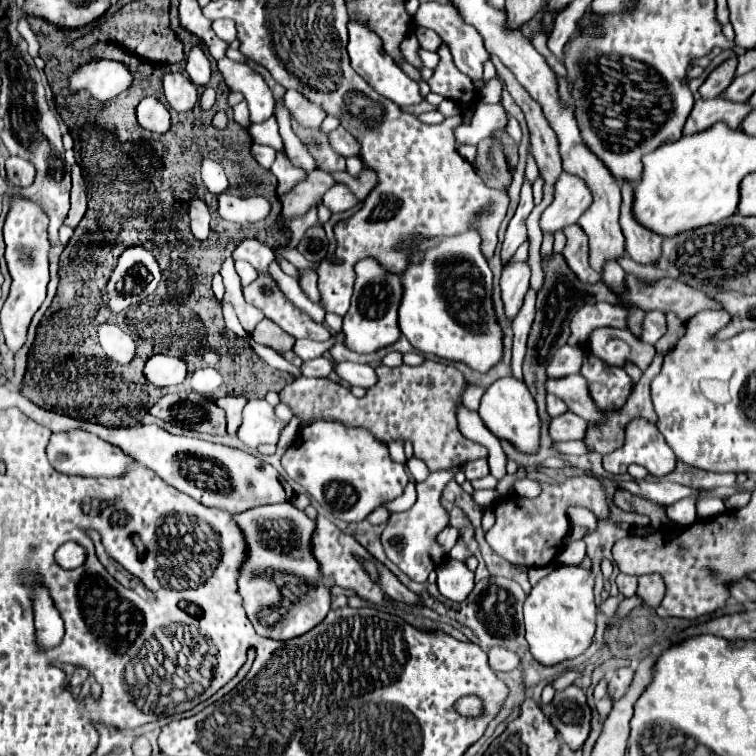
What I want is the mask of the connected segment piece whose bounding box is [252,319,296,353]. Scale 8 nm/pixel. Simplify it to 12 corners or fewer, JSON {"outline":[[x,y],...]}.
{"outline":[[270,319],[256,325],[252,337],[278,353],[292,349],[294,341]]}

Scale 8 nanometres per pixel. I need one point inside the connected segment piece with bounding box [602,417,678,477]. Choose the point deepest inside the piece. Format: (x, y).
(643, 444)

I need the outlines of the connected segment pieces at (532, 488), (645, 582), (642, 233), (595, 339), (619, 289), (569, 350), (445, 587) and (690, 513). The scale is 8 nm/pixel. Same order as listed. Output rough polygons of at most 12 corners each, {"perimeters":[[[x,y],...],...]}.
{"perimeters":[[[525,478],[516,482],[508,495],[528,498],[541,493],[540,484]],[[658,573],[638,577],[638,595],[658,607],[666,585]],[[622,183],[620,225],[626,253],[640,265],[656,265],[662,239],[632,217],[632,185]],[[628,329],[592,331],[588,347],[610,365],[652,363],[652,345]],[[617,261],[604,265],[602,280],[618,296],[625,271]],[[564,345],[548,363],[548,377],[574,375],[582,365],[582,351]],[[462,561],[436,567],[436,585],[450,601],[464,601],[474,573]],[[698,495],[666,507],[675,524],[691,525],[697,519]]]}

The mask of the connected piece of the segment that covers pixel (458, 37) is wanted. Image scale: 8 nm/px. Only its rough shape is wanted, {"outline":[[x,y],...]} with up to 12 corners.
{"outline":[[422,3],[420,27],[448,43],[456,67],[480,79],[490,53],[452,3]]}

